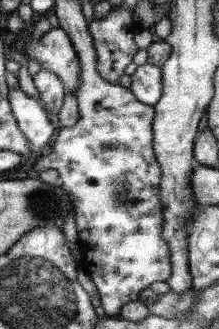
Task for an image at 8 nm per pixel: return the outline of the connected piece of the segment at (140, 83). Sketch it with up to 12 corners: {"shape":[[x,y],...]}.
{"shape":[[144,63],[131,76],[129,89],[154,106],[162,96],[162,69]]}

